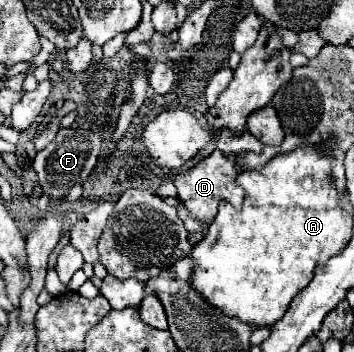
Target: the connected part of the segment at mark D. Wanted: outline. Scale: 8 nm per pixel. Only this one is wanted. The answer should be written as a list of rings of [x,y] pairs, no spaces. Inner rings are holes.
[[[214,150],[212,156],[202,160],[198,166],[194,166],[190,172],[174,176],[174,186],[178,190],[178,200],[188,208],[190,216],[196,218],[202,224],[210,224],[218,212],[218,204],[228,200],[236,210],[242,206],[244,190],[236,184],[236,176],[240,174],[238,168],[238,154],[226,154],[220,150]]]

